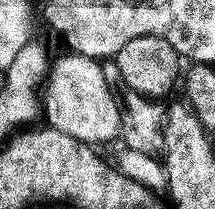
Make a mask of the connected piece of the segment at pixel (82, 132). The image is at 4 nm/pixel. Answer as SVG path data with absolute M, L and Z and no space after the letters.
M67 53L50 67L50 80L47 82L48 89L48 119L53 128L70 137L74 137L79 143L89 145L101 145L114 140L120 134L120 107L116 104L115 97L112 96L112 87L106 81L104 68L97 60L87 59L84 55Z

